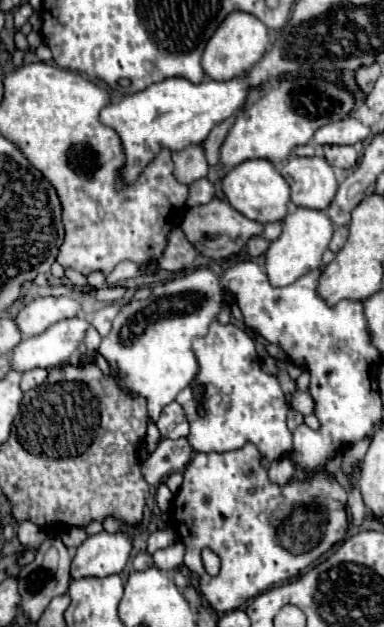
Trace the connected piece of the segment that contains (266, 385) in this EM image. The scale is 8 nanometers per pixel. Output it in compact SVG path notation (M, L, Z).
M215 318L209 326L209 332L193 340L193 354L197 356L199 372L193 382L175 398L175 402L181 404L181 408L185 410L185 416L191 426L191 432L187 436L191 448L195 452L229 452L241 448L245 442L253 442L263 454L265 462L273 462L281 456L287 456L293 450L293 434L287 428L289 404L285 400L281 382L261 370L253 336L235 324L221 324Z

